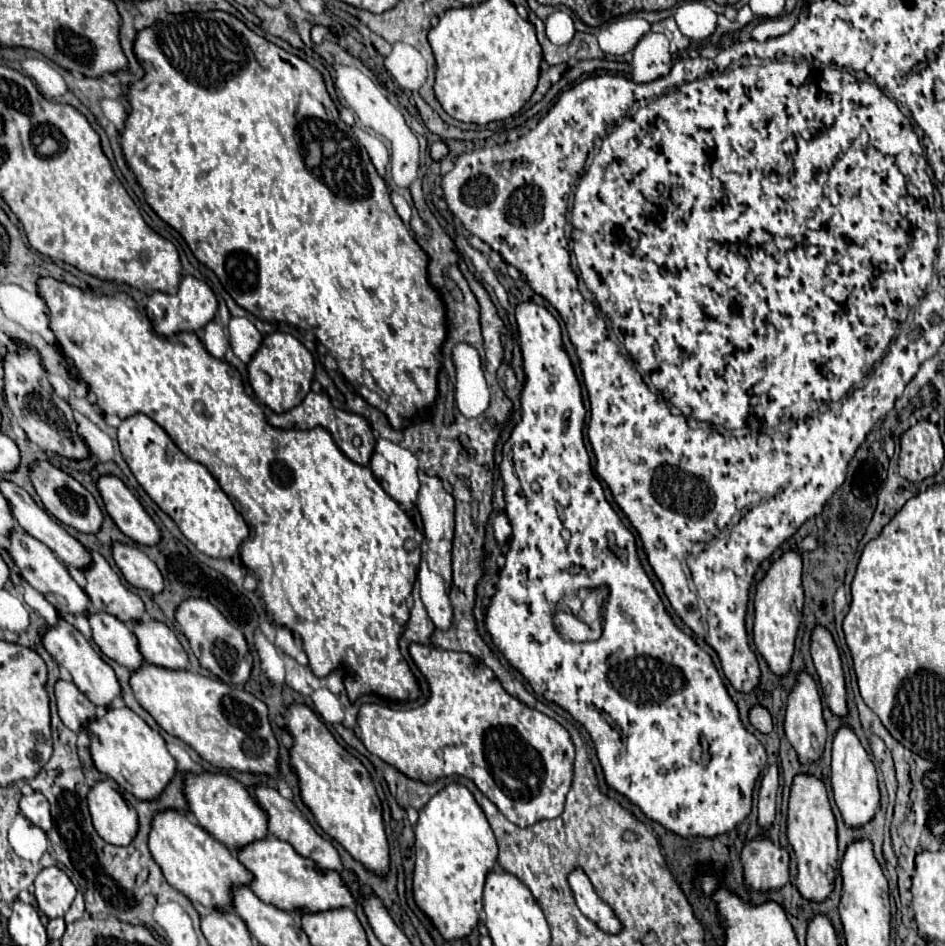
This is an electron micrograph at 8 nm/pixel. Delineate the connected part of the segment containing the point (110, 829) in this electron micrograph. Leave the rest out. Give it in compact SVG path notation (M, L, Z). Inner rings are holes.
M101 779L97 781L91 791L87 793L87 805L89 805L89 813L93 819L93 827L95 831L113 845L125 845L131 843L133 839L133 831L137 831L137 813L135 809L123 799L119 785L113 779Z

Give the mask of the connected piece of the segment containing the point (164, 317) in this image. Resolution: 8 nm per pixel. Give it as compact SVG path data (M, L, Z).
M183 277L179 291L175 295L167 295L167 293L151 293L149 301L147 301L147 315L149 321L153 325L153 329L163 335L163 337L173 337L177 333L183 331L197 331L201 327L205 327L217 311L217 299L215 293L209 289L209 285L205 281L199 281L195 277Z

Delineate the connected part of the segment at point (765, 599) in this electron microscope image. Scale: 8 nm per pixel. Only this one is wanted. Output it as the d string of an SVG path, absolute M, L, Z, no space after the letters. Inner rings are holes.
M797 549L785 551L777 561L771 563L765 577L757 583L755 589L755 627L753 641L757 651L763 655L767 665L775 675L785 675L791 665L795 635L803 609L803 585L801 585L801 553Z

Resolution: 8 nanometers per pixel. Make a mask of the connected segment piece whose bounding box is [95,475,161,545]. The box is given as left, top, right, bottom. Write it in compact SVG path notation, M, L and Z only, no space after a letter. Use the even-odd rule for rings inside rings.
M101 475L95 487L105 503L105 511L129 539L141 545L153 545L161 539L159 527L119 477Z

